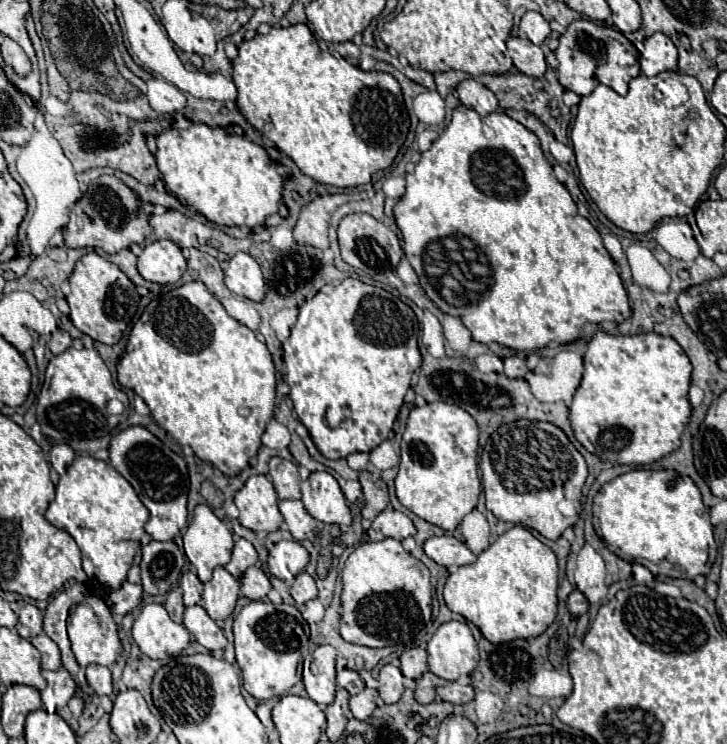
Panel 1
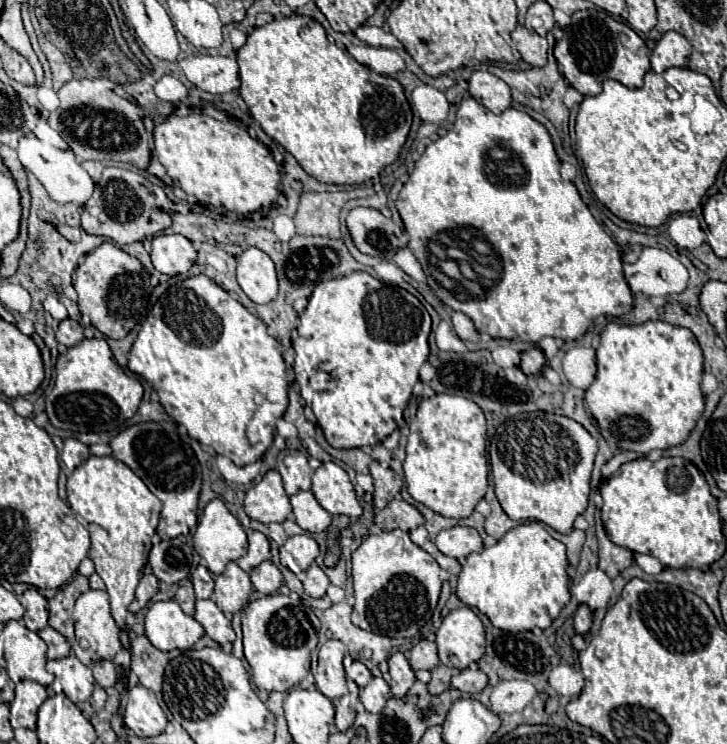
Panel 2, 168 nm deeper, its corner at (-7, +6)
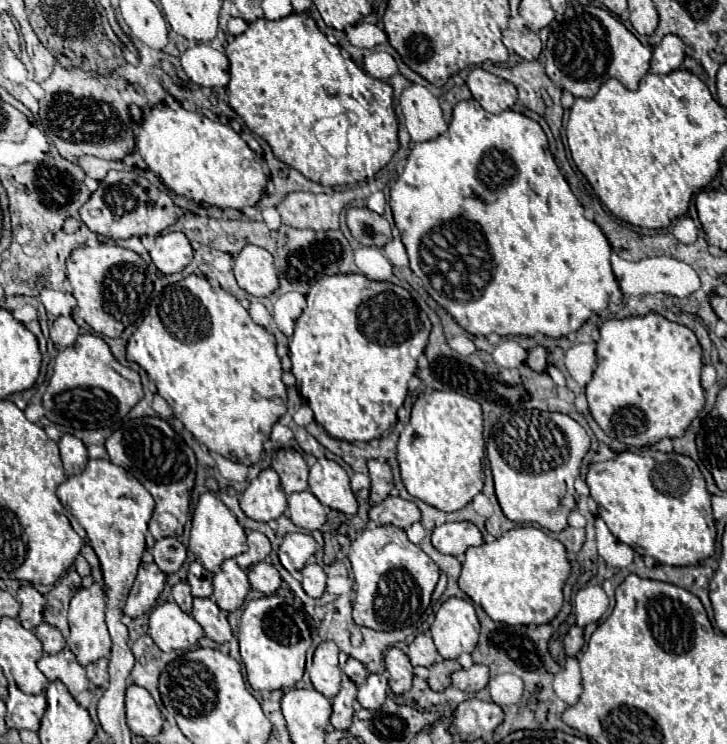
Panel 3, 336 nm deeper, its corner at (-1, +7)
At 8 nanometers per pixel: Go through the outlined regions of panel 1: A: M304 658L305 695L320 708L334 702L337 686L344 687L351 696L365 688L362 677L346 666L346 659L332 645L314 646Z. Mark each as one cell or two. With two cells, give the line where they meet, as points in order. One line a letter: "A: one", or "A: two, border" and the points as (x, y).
A: two, border (338, 655), (334, 662), (337, 685)

